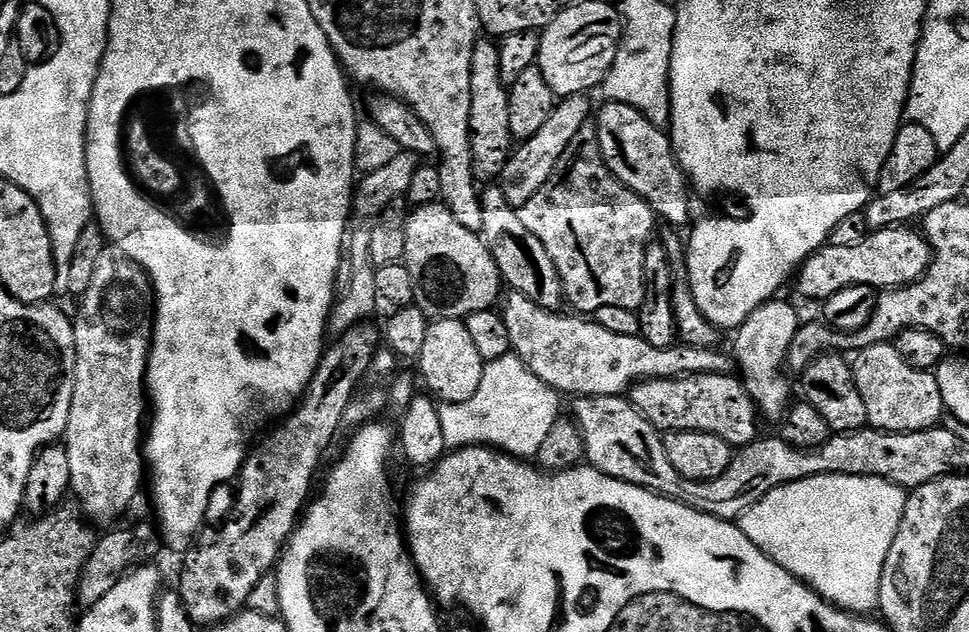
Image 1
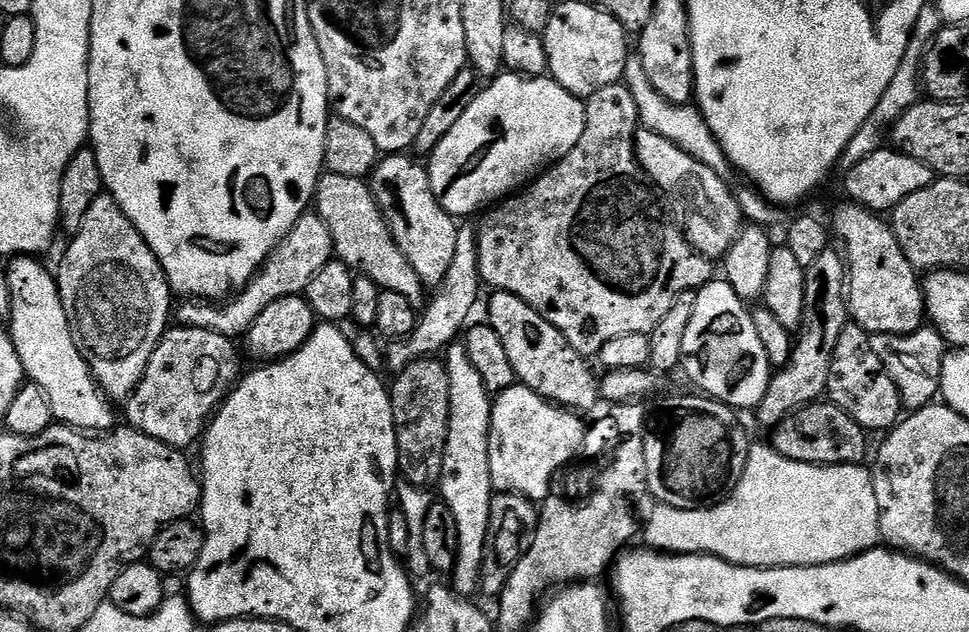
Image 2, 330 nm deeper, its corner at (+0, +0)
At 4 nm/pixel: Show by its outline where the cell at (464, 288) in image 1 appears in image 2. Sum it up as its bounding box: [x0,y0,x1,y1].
[314,172,425,305]

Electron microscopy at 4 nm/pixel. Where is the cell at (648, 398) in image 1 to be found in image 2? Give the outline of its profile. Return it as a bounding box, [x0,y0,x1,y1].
[770,402,869,464]

